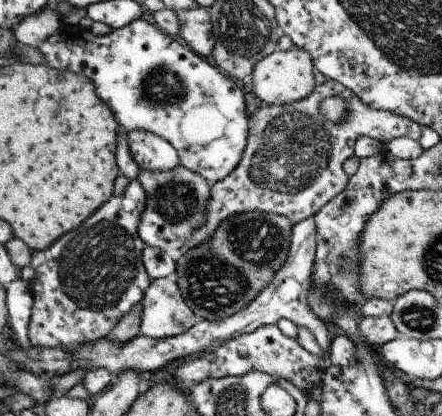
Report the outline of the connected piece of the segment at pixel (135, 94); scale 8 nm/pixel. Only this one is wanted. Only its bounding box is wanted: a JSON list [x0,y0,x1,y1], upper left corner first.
[38,19,249,185]

